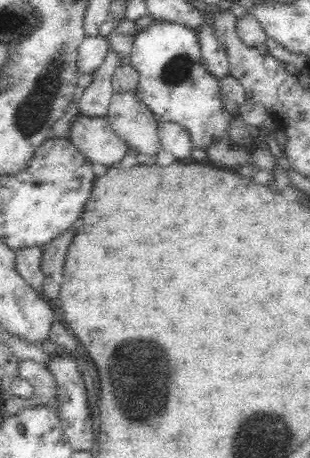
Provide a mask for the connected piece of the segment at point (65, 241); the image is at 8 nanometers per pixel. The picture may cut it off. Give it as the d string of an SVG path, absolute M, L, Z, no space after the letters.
M71 225L69 229L65 229L59 237L47 241L43 246L43 261L41 261L41 269L46 276L60 278L64 271L67 251L71 246L71 241L77 233L77 227Z

